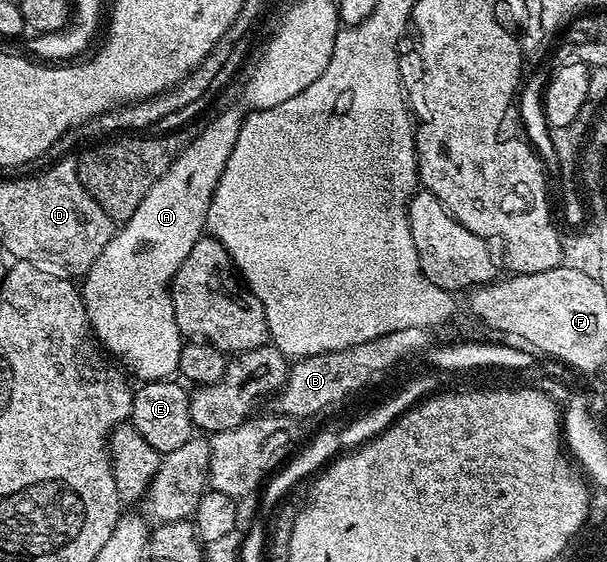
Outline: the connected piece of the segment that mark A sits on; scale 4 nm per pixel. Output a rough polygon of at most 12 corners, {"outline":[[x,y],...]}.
{"outline":[[241,112],[195,132],[81,278],[139,382],[178,372],[171,281],[203,236]]}

